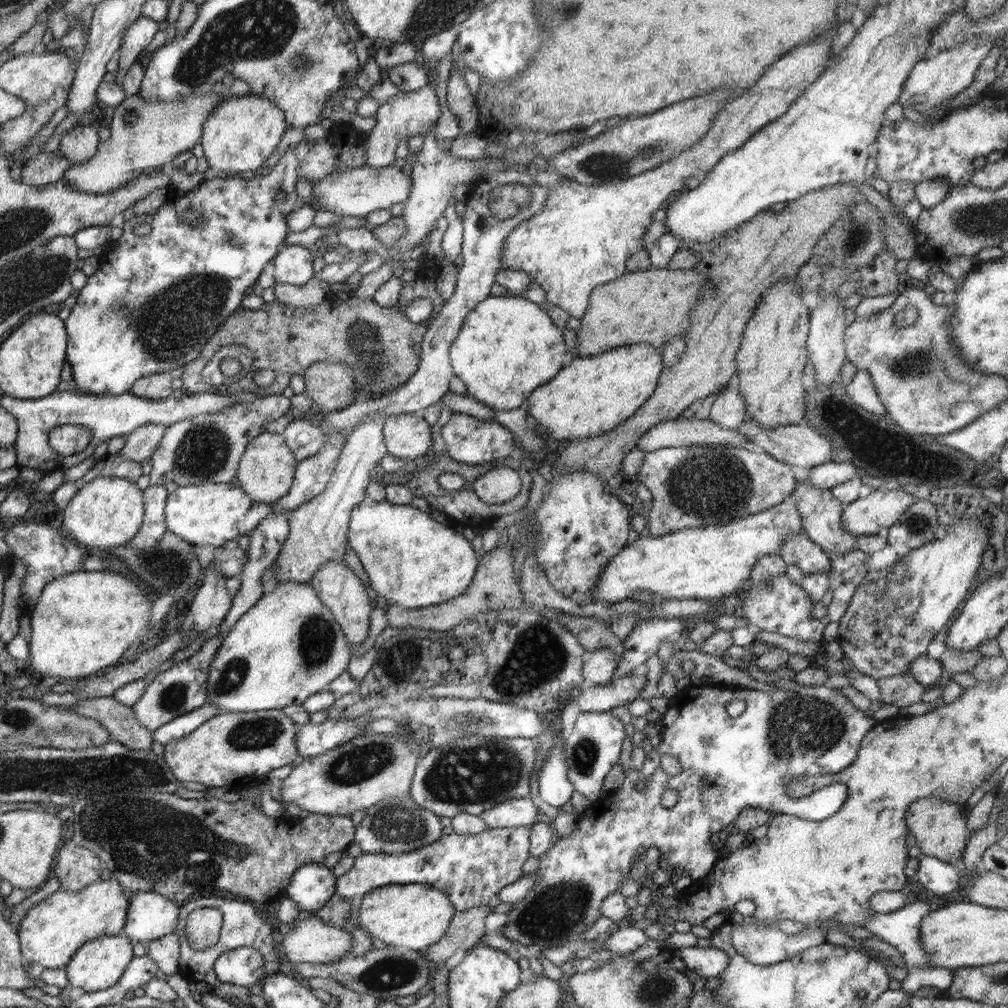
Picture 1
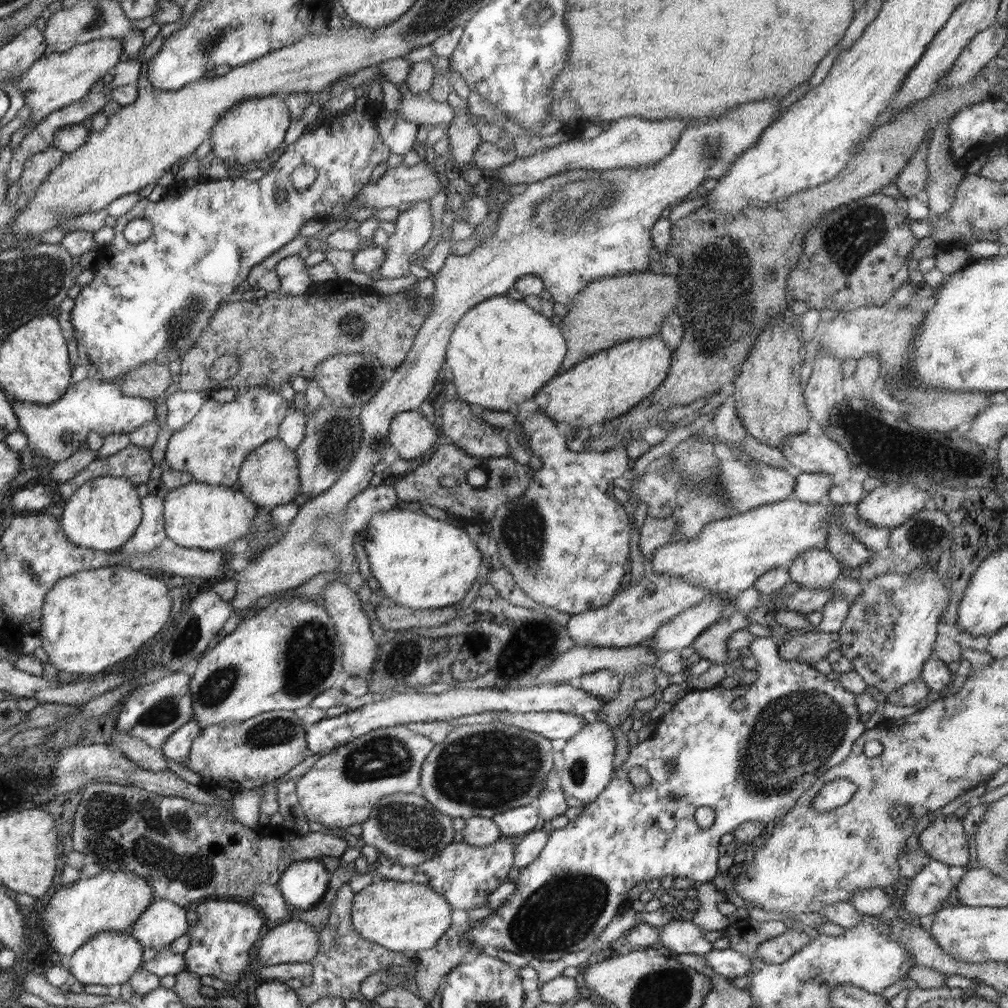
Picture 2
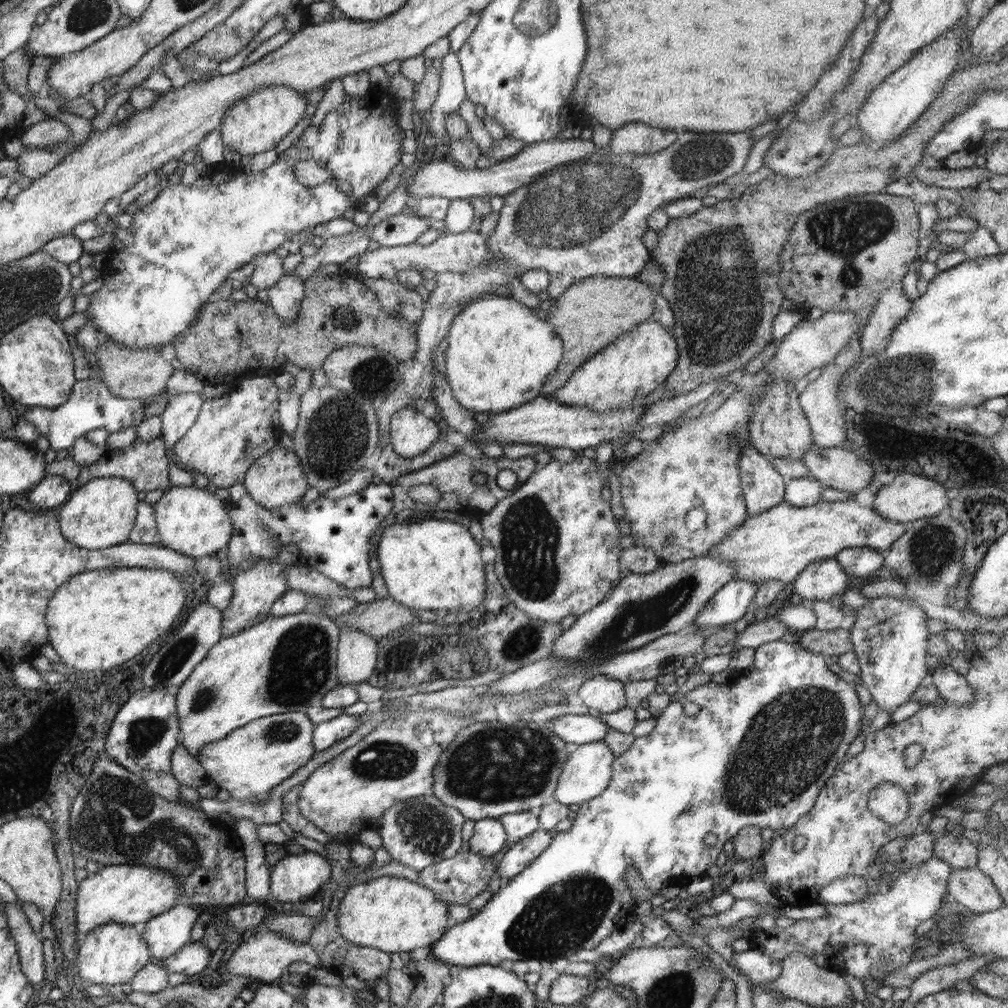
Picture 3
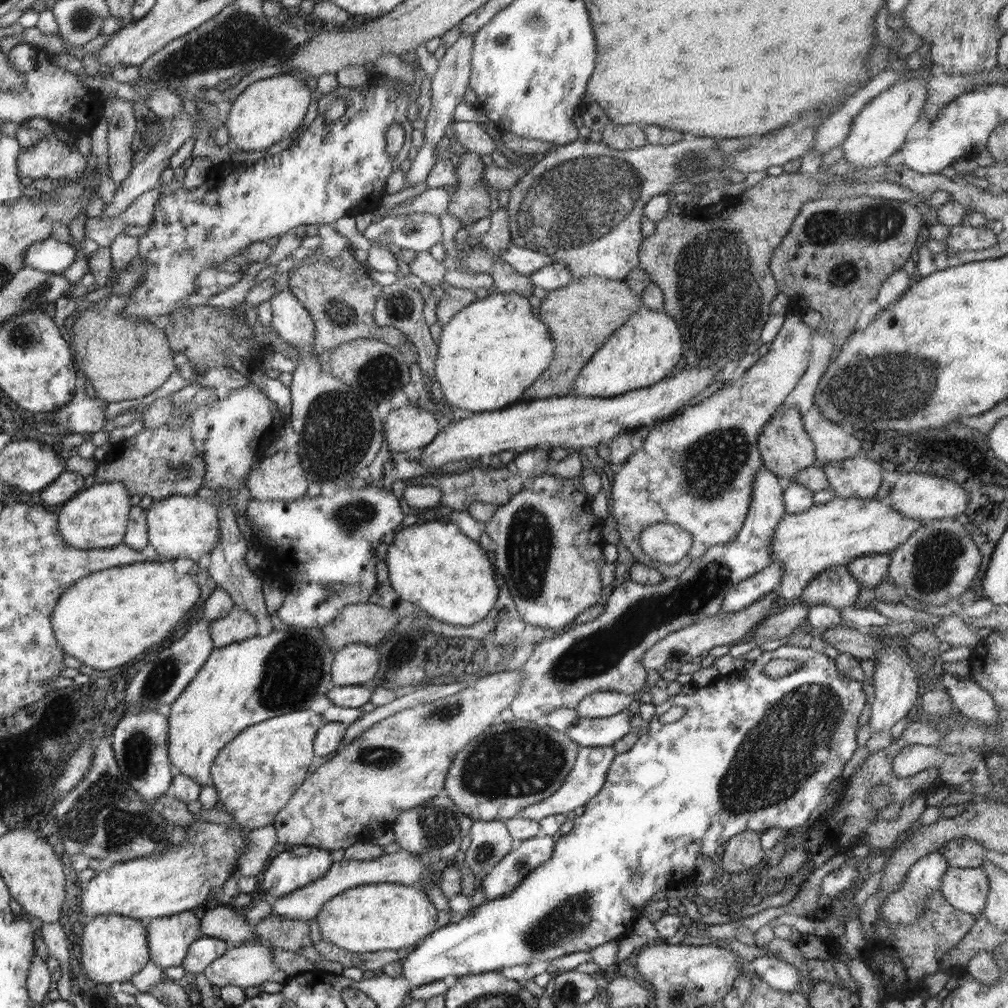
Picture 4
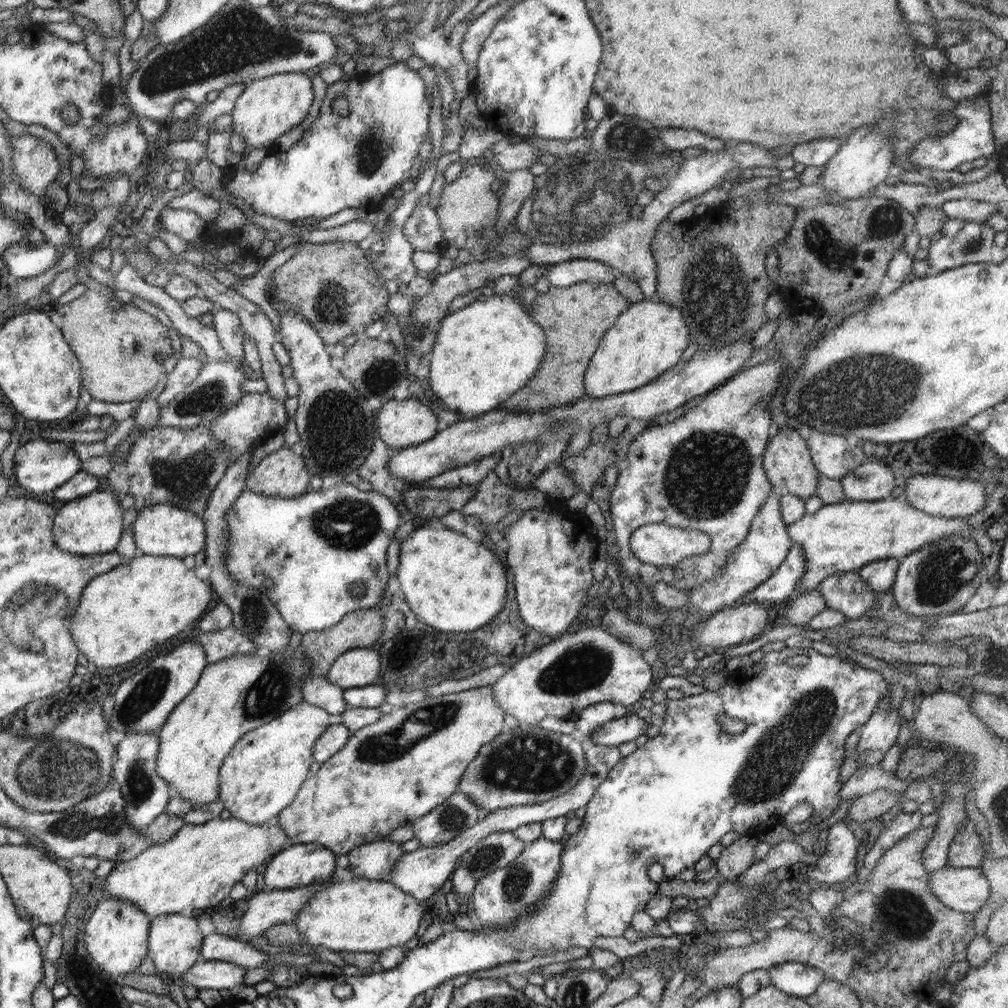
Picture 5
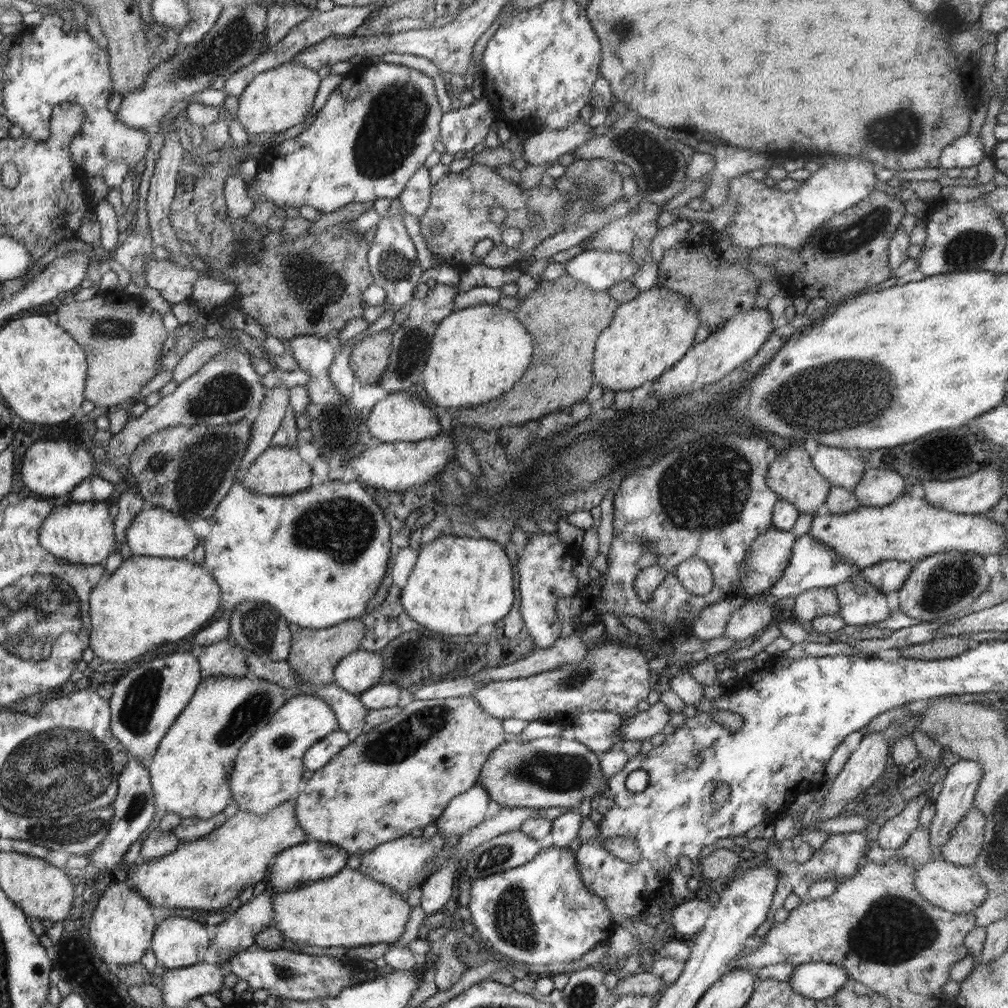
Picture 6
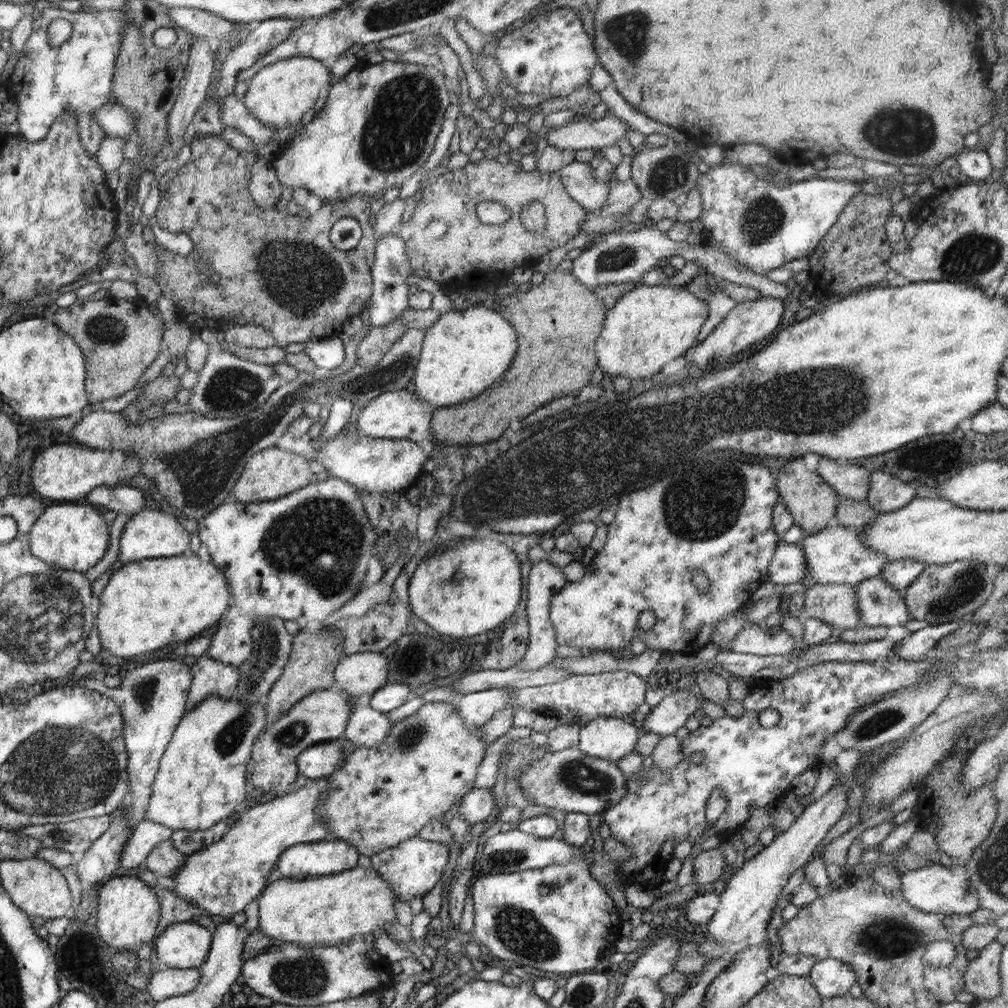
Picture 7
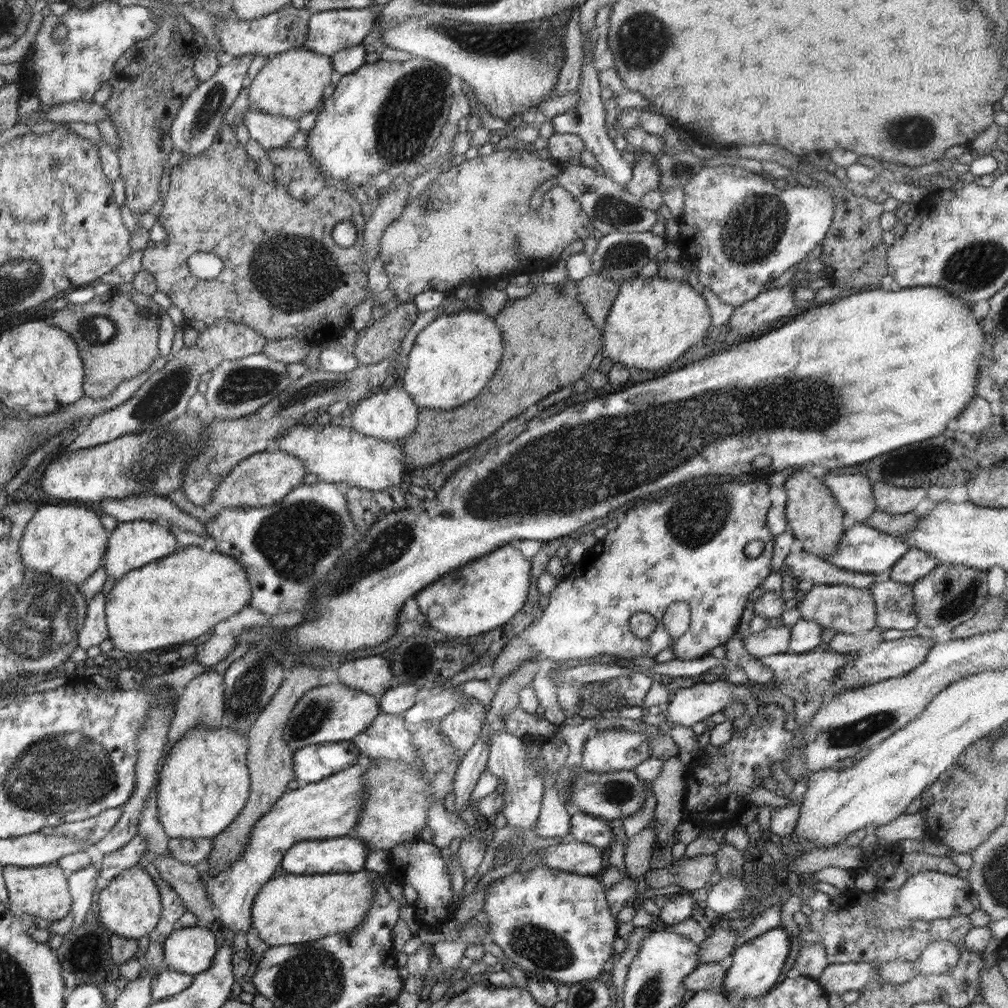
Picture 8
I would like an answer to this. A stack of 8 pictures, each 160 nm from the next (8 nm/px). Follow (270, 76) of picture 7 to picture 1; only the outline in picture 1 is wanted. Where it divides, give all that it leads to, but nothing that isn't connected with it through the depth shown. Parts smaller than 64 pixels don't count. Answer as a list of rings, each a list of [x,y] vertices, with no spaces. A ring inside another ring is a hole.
[[[246,94],[231,96],[214,107],[202,132],[202,149],[209,169],[218,175],[237,175],[256,171],[276,150],[286,126],[285,112],[267,98]]]

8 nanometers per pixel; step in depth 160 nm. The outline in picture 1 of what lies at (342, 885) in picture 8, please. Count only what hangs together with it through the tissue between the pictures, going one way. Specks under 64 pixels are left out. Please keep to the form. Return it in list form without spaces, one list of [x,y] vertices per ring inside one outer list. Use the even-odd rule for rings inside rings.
[[[427,884],[388,885],[374,888],[360,905],[360,922],[364,929],[382,942],[413,951],[424,951],[446,934],[455,908],[448,896]]]

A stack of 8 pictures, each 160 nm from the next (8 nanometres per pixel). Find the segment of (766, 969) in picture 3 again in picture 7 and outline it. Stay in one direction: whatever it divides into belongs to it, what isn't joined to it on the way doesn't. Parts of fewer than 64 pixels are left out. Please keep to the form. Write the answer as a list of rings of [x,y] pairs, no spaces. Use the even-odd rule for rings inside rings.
[[[819,959],[809,972],[810,980],[822,998],[834,998],[849,993],[850,987],[857,981],[856,973],[840,960]]]

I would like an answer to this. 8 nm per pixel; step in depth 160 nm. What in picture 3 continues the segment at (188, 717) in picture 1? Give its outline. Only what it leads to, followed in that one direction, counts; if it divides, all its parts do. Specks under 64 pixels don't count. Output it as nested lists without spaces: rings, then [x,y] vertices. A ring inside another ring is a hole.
[[[178,744],[172,754],[170,771],[179,784],[192,786],[196,790],[208,783],[200,761],[188,754],[188,750],[182,744]]]

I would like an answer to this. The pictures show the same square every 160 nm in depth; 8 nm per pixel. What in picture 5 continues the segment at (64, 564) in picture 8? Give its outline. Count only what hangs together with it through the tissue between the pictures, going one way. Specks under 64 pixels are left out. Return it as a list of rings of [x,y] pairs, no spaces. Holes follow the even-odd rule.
[[[96,491],[75,501],[59,504],[57,519],[53,524],[53,537],[66,552],[80,556],[106,555],[117,550],[122,536],[122,506],[115,492]]]

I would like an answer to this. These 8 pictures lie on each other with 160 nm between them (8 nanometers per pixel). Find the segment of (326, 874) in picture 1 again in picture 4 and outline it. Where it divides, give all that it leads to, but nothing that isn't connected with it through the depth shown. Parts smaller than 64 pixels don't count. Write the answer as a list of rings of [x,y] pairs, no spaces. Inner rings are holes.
[[[296,845],[277,854],[262,874],[262,888],[271,899],[282,898],[321,879],[333,865],[330,851]]]

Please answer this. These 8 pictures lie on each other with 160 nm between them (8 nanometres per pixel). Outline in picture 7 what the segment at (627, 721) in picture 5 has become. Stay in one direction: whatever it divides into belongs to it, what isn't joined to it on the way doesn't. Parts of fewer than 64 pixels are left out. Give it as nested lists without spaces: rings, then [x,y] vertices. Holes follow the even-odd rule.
[[[692,687],[681,689],[676,694],[666,693],[663,700],[644,717],[640,729],[662,737],[674,735],[691,714],[699,715],[701,700],[700,692],[696,695]]]

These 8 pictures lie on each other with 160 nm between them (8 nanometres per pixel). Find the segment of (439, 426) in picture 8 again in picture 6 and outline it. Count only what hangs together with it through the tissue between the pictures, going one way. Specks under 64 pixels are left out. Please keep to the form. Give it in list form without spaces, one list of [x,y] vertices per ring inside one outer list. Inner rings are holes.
[[[568,275],[560,276],[551,281],[540,281],[538,286],[525,299],[519,300],[518,308],[514,311],[516,318],[526,326],[526,330],[534,338],[534,356],[532,364],[524,372],[520,384],[516,384],[510,392],[499,396],[488,403],[475,408],[458,409],[454,414],[458,422],[466,426],[476,426],[484,430],[500,429],[502,426],[520,424],[530,420],[538,420],[551,412],[558,411],[566,406],[582,402],[590,392],[594,384],[592,376],[592,356],[594,356],[594,344],[600,333],[610,326],[614,318],[614,311],[619,305],[618,300],[612,298],[606,291],[595,291],[588,288],[583,282],[576,281]]]

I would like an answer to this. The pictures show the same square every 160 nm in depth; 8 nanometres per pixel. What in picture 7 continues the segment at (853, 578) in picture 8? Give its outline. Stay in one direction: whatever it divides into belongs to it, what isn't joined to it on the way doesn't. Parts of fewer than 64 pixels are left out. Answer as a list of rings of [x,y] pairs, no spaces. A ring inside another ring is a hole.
[[[779,540],[767,568],[766,580],[772,584],[783,585],[803,582],[807,577],[806,565],[800,544],[788,544]]]

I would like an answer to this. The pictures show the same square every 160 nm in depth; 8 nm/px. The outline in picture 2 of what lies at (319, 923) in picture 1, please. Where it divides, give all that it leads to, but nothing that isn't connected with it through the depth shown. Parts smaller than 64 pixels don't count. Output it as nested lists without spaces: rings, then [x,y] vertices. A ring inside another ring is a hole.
[[[290,919],[276,925],[262,937],[258,947],[261,965],[307,962],[320,950],[320,932],[302,920]]]

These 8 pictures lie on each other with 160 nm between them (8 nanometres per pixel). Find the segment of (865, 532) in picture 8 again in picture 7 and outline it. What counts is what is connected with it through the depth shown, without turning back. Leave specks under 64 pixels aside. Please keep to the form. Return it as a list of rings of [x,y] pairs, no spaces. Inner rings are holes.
[[[842,525],[824,527],[810,533],[802,540],[801,549],[805,556],[807,577],[804,586],[809,589],[814,584],[851,584],[878,576],[889,561],[887,556],[878,554],[862,544],[859,529],[848,529]]]

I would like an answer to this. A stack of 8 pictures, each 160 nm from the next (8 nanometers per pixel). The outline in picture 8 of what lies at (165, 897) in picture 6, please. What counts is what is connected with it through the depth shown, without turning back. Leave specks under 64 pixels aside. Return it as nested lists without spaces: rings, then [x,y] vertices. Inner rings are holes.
[[[361,755],[355,765],[342,769],[340,772],[330,775],[328,778],[322,779],[317,783],[306,783],[303,788],[297,788],[285,792],[280,799],[277,800],[274,808],[257,820],[256,826],[250,831],[249,844],[241,855],[229,864],[229,867],[222,869],[221,872],[211,873],[210,865],[204,859],[198,866],[201,880],[204,887],[208,891],[208,898],[213,904],[213,908],[217,913],[218,924],[230,928],[236,933],[239,930],[247,932],[252,922],[252,908],[254,899],[261,893],[261,889],[278,873],[281,872],[282,857],[296,843],[307,840],[326,840],[330,838],[346,837],[352,835],[352,830],[356,826],[358,815],[363,804],[363,792],[367,789],[363,780],[365,772],[371,765],[371,759]]]

